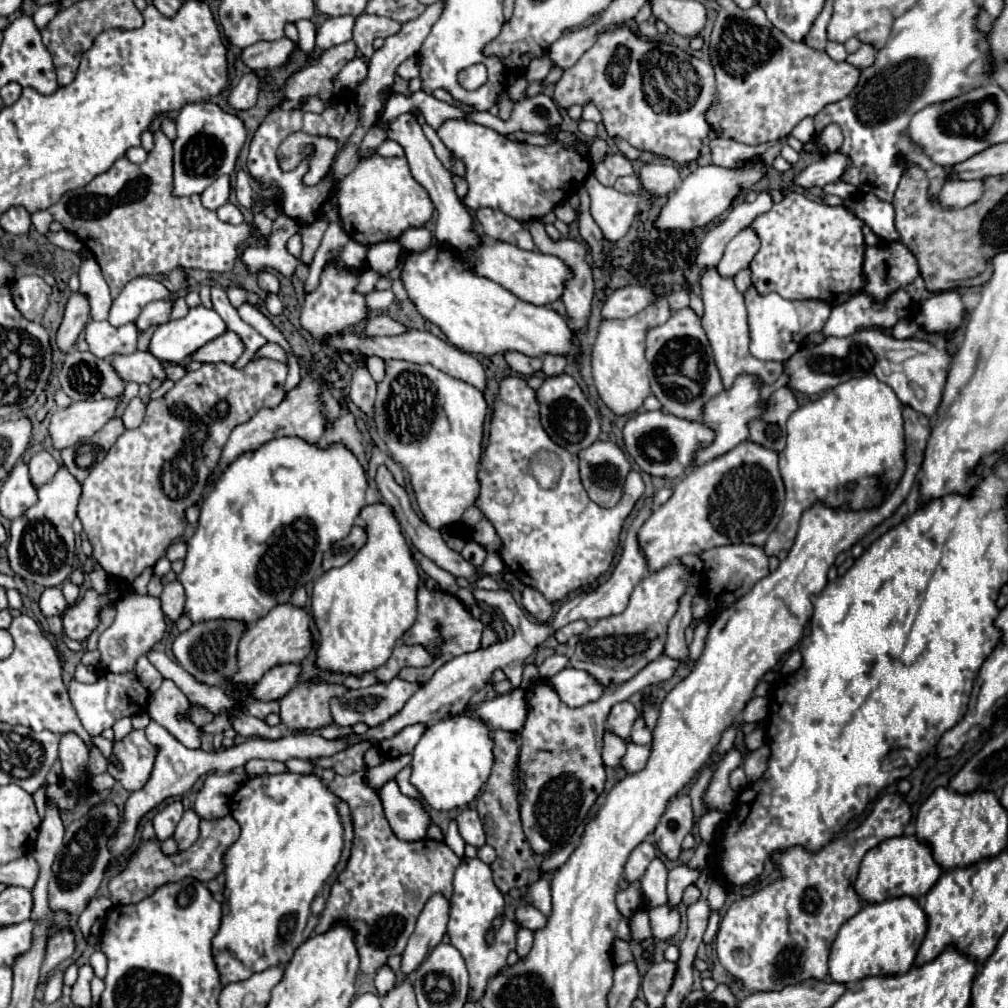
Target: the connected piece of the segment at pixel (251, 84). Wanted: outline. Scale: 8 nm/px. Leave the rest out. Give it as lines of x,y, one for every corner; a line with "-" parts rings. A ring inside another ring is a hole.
248,73
242,77
242,81
230,91
228,95
228,105
236,111
244,111
250,109
256,103
258,97
258,89
260,89
260,77
254,73

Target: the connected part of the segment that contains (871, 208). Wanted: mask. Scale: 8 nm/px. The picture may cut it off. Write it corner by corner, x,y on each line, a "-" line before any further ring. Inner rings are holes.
854,195
846,199
846,205
856,211
856,217
862,219
870,229
886,243
892,243
898,239
898,233
894,229
894,207
892,203
886,203
878,199
876,195

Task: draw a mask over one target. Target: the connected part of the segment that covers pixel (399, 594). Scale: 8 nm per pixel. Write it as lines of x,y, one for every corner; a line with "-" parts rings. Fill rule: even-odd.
372,503
364,505
360,517
366,523
366,545
346,563
344,567
330,569
320,575
312,589
312,617
320,635
318,645
318,665
322,669
338,671
338,673
364,673
372,671
388,661
396,641
402,637
406,629
412,627
416,619
416,589
418,589
418,565
410,553
402,527
386,503

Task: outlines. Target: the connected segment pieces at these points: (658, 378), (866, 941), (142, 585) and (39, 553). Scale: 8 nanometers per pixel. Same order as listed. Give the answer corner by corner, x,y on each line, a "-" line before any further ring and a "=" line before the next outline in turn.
690,307
672,313
664,325
648,331
646,359
650,363
648,379
652,393
668,415
702,421
702,407
706,407
706,403
724,389
704,327
=
910,895
870,903
850,917
838,931
830,949
830,977
838,983
852,983
866,975
894,975
914,965
916,953
926,937
928,919
918,899
=
148,567
146,571
142,571
142,575
138,575
138,579
134,579
134,591
138,593
138,595
148,595
148,581
150,581
150,577
152,577
152,569
=
62,467
54,479
38,489
38,501
12,521
8,531
6,555
14,575
38,587
56,587
66,581
74,569
74,531
72,521
80,499
80,483

